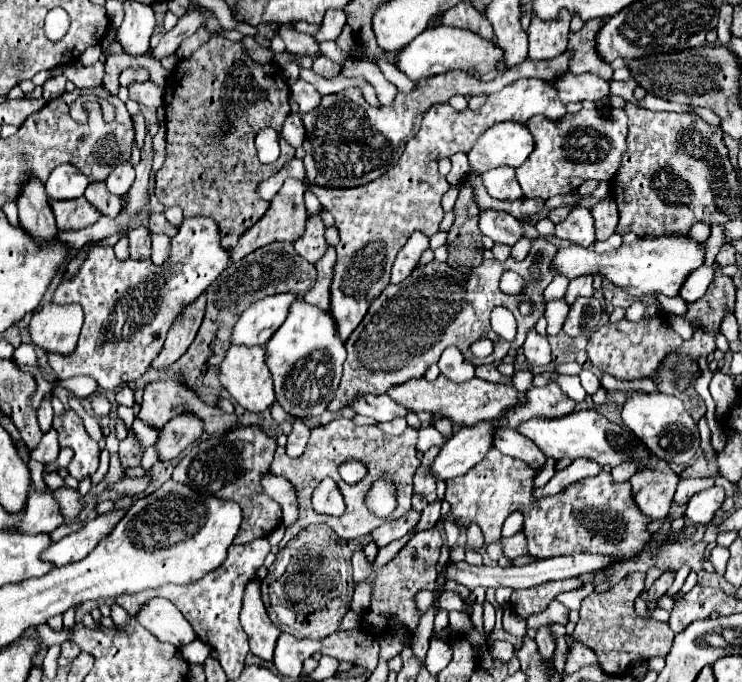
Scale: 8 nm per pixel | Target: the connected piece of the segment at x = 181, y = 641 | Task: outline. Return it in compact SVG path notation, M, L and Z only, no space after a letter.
M164 598L150 600L148 604L144 604L136 618L160 642L174 644L176 648L182 648L196 640L194 628L170 600Z

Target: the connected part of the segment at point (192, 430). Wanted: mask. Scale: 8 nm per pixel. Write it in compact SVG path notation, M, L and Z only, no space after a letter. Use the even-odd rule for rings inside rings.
M182 414L170 420L160 432L156 440L158 460L174 460L178 458L190 444L194 444L202 434L202 422L196 416Z

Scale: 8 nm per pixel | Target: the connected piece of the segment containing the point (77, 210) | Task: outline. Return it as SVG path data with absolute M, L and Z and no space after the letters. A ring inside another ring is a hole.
M84 196L82 198L74 198L74 200L52 200L50 198L50 206L56 218L56 226L58 230L80 230L86 228L90 224L94 224L100 218L100 212L90 206Z

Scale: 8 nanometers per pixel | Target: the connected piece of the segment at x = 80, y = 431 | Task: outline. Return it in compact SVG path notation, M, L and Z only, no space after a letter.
M64 412L64 414L56 414L54 416L54 430L58 432L58 444L64 448L64 446L68 446L68 448L72 448L74 450L74 458L72 458L72 462L70 462L70 466L68 466L68 472L70 472L70 476L72 478L76 478L78 482L82 480L82 478L86 478L86 476L92 476L94 472L96 472L96 468L98 468L98 456L100 456L100 446L98 446L98 442L94 442L92 438L90 438L90 434L84 430L84 424L82 424L82 420L78 418L78 414L74 414L74 412Z

